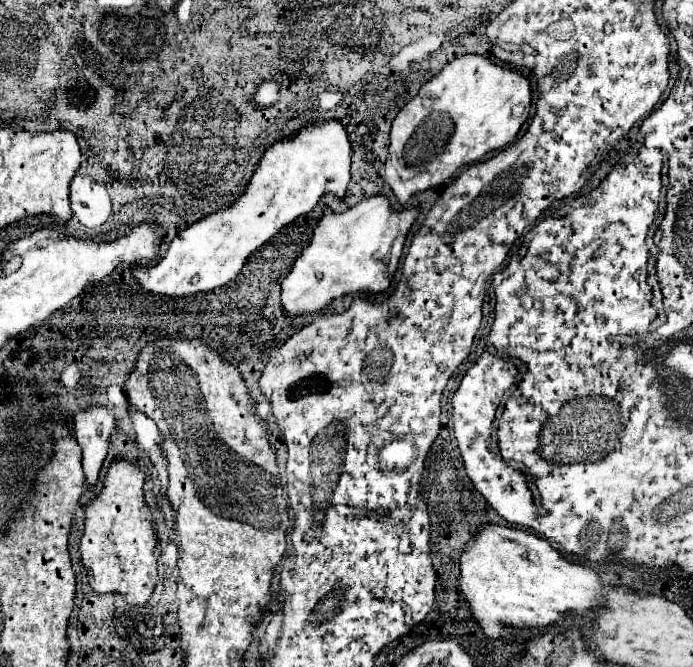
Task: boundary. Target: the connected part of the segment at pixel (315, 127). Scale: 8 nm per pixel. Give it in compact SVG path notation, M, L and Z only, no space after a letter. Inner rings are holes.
M339 120L317 122L303 128L293 140L275 142L259 162L247 192L229 208L223 208L181 230L169 244L157 266L135 268L135 282L151 294L183 298L211 292L235 280L247 258L269 242L283 226L309 214L325 196L345 196L351 168L351 144Z

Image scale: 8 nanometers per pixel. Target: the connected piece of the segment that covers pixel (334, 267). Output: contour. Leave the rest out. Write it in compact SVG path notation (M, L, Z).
M371 196L341 214L325 210L313 228L311 242L281 282L281 308L287 320L321 312L341 296L385 292L397 272L407 232L417 214L417 208L393 212L385 196Z

